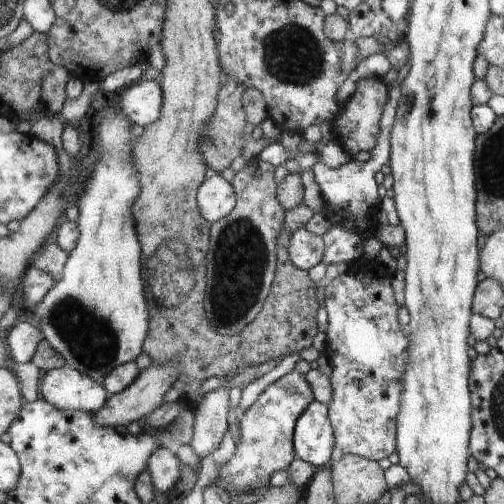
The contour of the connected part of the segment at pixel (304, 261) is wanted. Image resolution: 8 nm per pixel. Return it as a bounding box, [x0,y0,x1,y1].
[288,227,323,271]

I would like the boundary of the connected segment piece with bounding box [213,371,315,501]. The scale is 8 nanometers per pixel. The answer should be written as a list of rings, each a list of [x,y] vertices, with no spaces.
[[[292,371],[272,382],[246,412],[240,413],[240,440],[235,454],[218,470],[218,478],[213,485],[222,501],[227,501],[228,494],[242,494],[269,484],[274,472],[288,469],[290,462],[295,460],[293,431],[296,420],[313,401],[315,399],[305,376]]]

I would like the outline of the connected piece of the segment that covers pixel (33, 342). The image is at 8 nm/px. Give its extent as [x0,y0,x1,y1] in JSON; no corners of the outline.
[6,322,44,364]

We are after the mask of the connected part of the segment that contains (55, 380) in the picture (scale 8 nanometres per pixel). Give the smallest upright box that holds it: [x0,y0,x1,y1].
[40,366,107,415]

